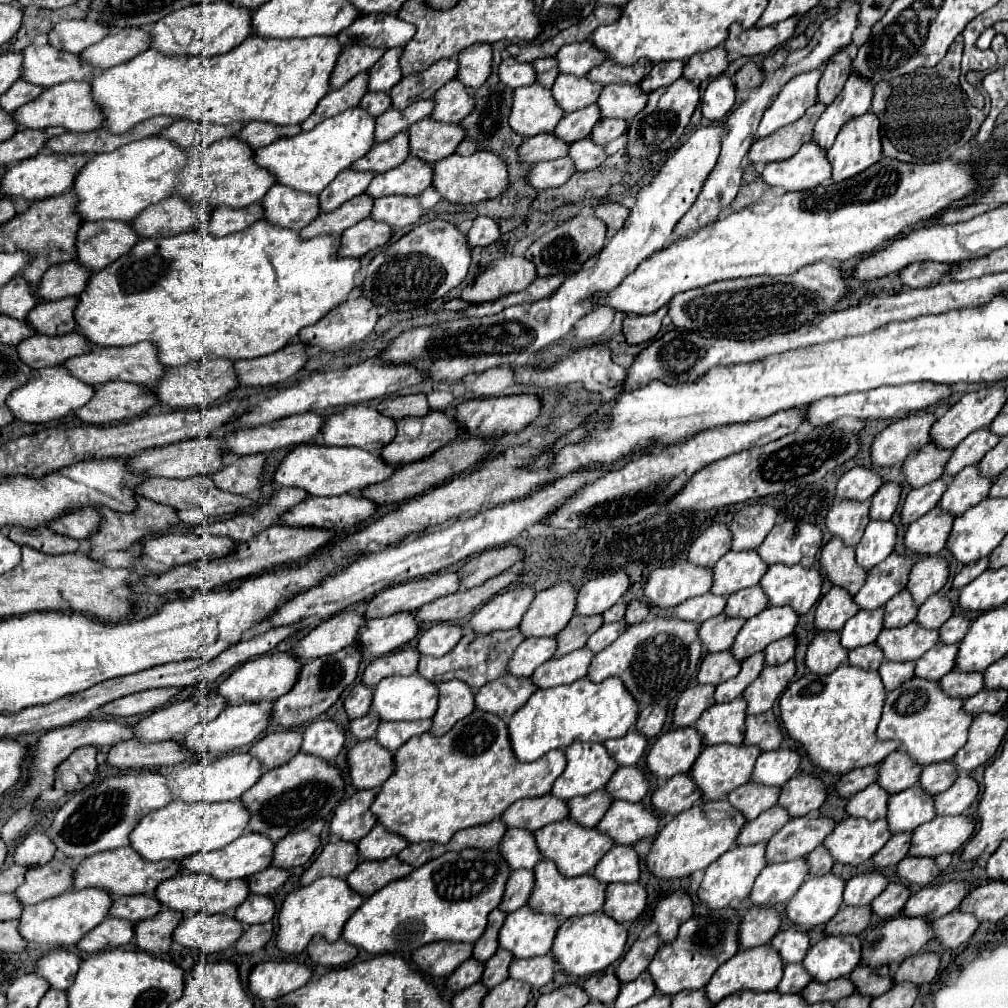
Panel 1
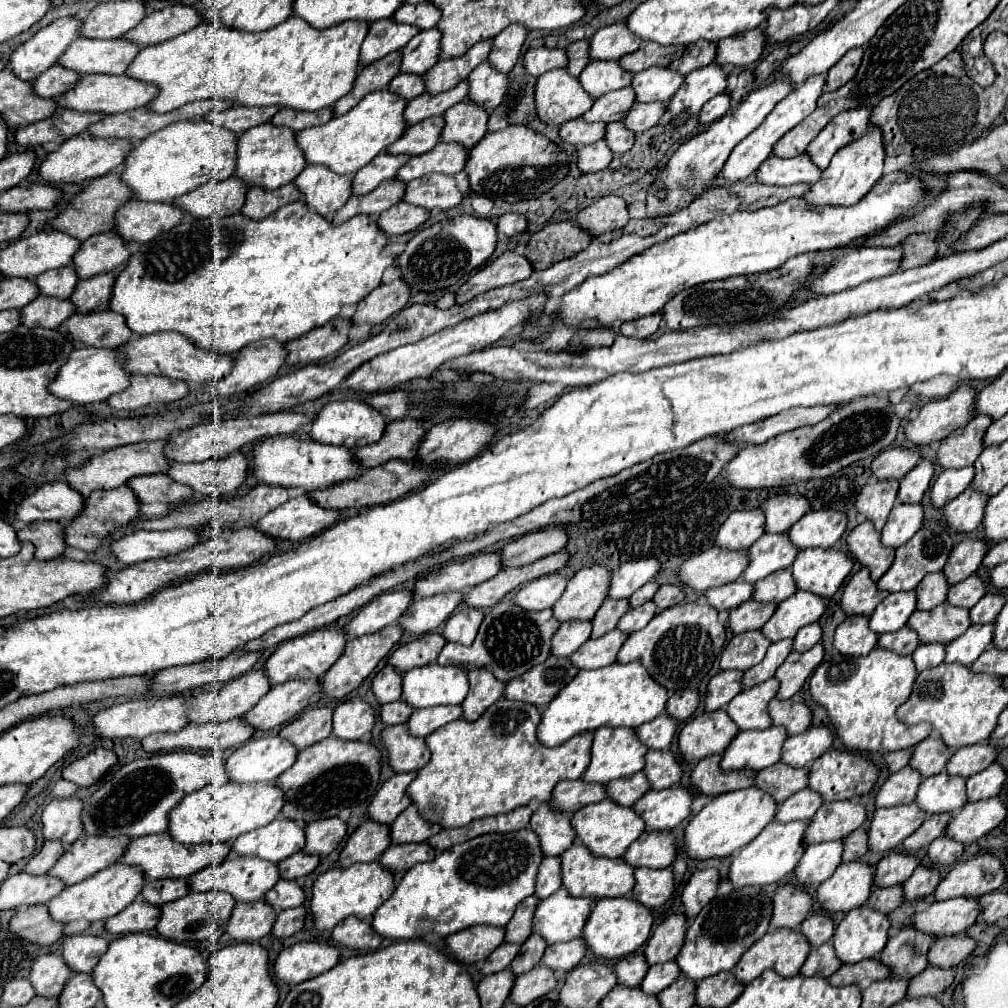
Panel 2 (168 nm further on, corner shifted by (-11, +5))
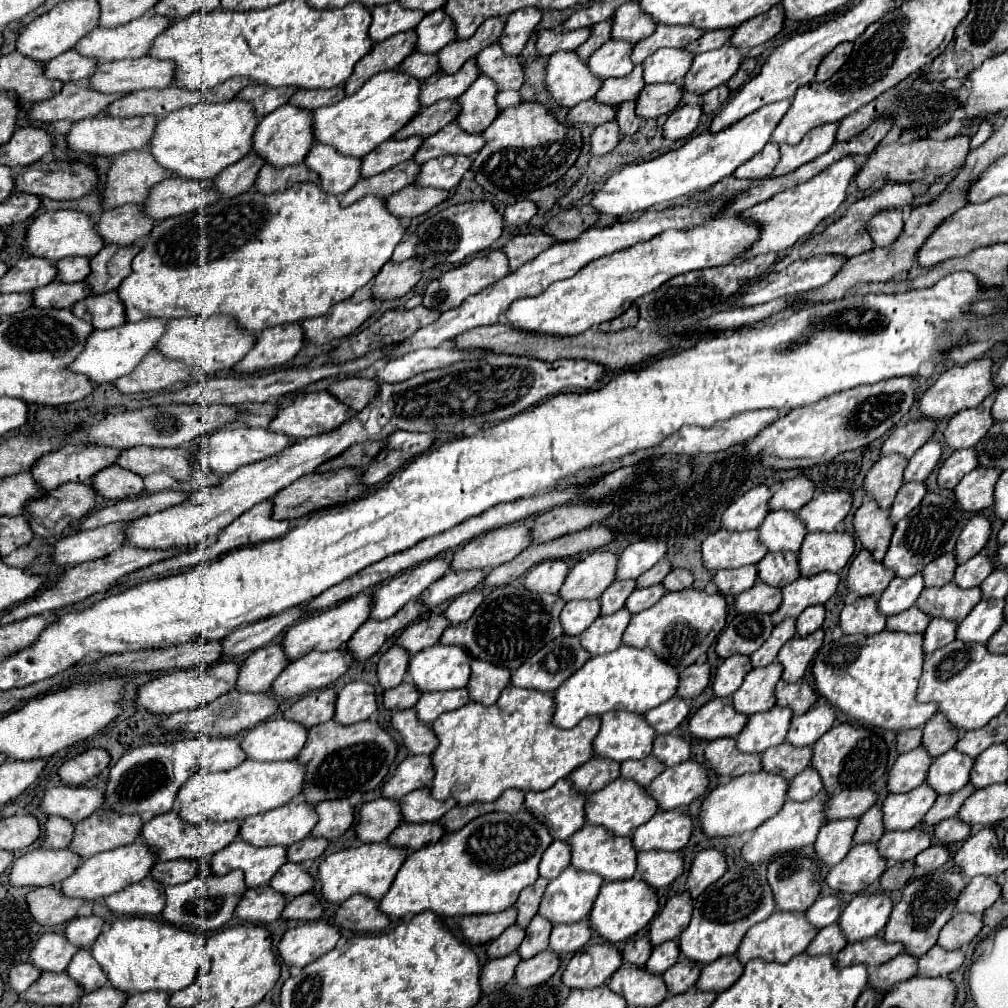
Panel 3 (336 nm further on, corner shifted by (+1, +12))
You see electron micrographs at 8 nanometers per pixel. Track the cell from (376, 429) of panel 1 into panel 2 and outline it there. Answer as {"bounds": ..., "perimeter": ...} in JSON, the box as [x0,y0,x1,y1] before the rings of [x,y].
{"bounds":[310,401,386,449],"perimeter":[[[334,401],[328,403],[320,409],[314,427],[310,429],[310,437],[314,441],[320,443],[328,443],[328,445],[346,445],[352,449],[364,447],[364,445],[372,445],[376,441],[380,441],[380,435],[384,435],[386,429],[386,421],[384,417],[380,417],[380,413],[376,413],[376,409],[372,409],[366,401]]]}

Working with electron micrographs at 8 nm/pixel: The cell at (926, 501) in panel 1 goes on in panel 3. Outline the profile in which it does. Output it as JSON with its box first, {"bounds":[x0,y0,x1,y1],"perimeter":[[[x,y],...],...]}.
{"bounds":[938,448,978,488],"perimeter":[[[976,448],[956,450],[950,458],[944,460],[940,474],[938,474],[938,486],[940,488],[954,488],[962,480],[962,476],[972,472],[976,466],[978,466]]]}

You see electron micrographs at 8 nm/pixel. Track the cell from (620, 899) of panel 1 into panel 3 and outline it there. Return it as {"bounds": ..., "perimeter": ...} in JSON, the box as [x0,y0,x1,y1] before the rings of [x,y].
{"bounds":[636,850,684,888],"perimeter":[[[666,850],[638,852],[636,878],[646,880],[652,888],[662,888],[684,874],[684,854]]]}

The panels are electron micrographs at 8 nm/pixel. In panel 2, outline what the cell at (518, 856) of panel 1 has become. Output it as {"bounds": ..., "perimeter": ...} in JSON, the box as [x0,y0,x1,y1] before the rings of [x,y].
{"bounds":[530,803,574,857],"perimeter":[[[546,803],[534,811],[530,829],[540,837],[540,849],[544,849],[546,857],[562,855],[574,843],[570,821],[562,813],[554,813]]]}

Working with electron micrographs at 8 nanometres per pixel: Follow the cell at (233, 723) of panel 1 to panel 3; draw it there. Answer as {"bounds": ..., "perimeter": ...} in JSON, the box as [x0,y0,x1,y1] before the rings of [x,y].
{"bounds":[270,646,354,700],"perimeter":[[[346,646],[328,652],[308,652],[288,664],[288,668],[274,680],[274,688],[270,692],[276,698],[286,700],[292,696],[302,696],[310,690],[326,688],[346,674],[352,664],[354,658]]]}

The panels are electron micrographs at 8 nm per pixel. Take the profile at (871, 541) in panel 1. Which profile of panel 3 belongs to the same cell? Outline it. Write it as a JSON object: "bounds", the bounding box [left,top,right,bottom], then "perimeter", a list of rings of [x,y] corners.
{"bounds":[890,482,928,524],"perimeter":[[[906,482],[896,494],[896,500],[890,508],[890,520],[896,524],[900,518],[904,518],[910,510],[914,510],[922,502],[926,492],[928,492],[926,482]]]}

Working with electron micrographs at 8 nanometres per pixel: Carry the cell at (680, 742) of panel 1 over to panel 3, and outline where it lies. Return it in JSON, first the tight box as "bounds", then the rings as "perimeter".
{"bounds":[690,698,748,740],"perimeter":[[[714,698],[704,704],[696,714],[690,716],[690,732],[702,740],[716,740],[740,734],[746,726],[748,716],[740,714],[732,706],[732,698]]]}

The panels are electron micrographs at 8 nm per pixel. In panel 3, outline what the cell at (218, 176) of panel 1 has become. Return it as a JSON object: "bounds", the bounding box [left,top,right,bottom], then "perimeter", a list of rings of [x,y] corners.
{"bounds":[254,104,314,166],"perimeter":[[[284,104],[276,108],[272,114],[264,116],[258,124],[258,130],[254,134],[254,152],[262,154],[268,164],[274,166],[290,166],[290,164],[300,164],[308,150],[314,144],[314,118],[312,110],[298,108],[294,104]]]}

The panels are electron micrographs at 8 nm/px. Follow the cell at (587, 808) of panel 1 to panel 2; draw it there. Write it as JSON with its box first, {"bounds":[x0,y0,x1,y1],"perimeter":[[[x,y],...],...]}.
{"bounds":[606,773,650,807],"perimeter":[[[636,773],[632,777],[624,777],[620,781],[608,783],[606,785],[606,795],[608,795],[608,799],[612,799],[618,805],[630,807],[632,801],[640,799],[648,789],[650,787],[648,787],[648,781],[646,781],[644,773]]]}

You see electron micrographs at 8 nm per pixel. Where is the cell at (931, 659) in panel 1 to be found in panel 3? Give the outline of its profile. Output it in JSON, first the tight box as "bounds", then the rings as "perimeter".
{"bounds":[956,598,1004,642],"perimeter":[[[1004,598],[982,600],[958,626],[956,638],[964,642],[988,642],[1004,624]]]}

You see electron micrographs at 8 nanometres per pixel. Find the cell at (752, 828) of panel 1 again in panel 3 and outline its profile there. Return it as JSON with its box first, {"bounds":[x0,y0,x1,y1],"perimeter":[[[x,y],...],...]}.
{"bounds":[788,766,822,802],"perimeter":[[[808,766],[804,772],[800,772],[788,788],[788,798],[796,800],[796,802],[804,802],[812,796],[816,796],[822,790],[822,782],[820,782],[820,774],[816,774],[816,770],[812,770],[812,766]]]}

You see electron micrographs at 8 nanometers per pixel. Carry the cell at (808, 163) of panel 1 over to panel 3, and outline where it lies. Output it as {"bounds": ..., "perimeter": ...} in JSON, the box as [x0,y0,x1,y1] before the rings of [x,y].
{"bounds":[732,142,780,180],"perimeter":[[[768,142],[762,152],[758,152],[754,158],[750,158],[742,166],[738,166],[732,176],[734,178],[746,178],[746,180],[766,178],[766,174],[770,174],[774,170],[778,160],[780,160],[778,144],[776,142]]]}

